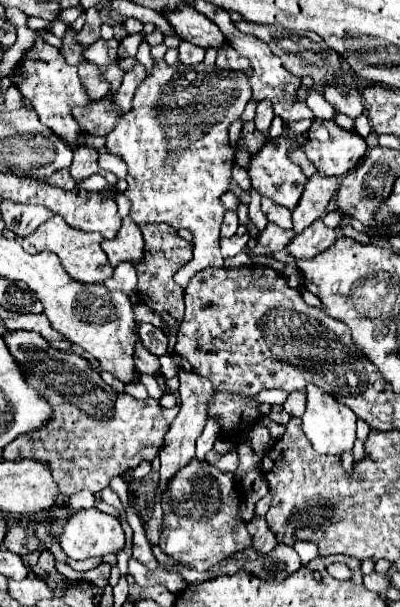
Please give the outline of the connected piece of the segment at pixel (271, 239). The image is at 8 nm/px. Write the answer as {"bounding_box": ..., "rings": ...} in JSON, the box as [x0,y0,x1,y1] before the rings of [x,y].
{"bounding_box":[256,223,294,251],"rings":[[[268,223],[268,227],[264,231],[260,231],[256,243],[270,249],[270,251],[280,251],[286,247],[286,243],[294,237],[294,231],[286,231],[286,229],[280,229],[278,225],[274,223]]]}

